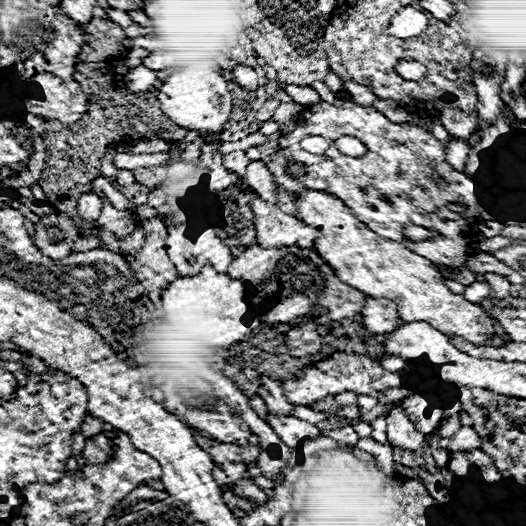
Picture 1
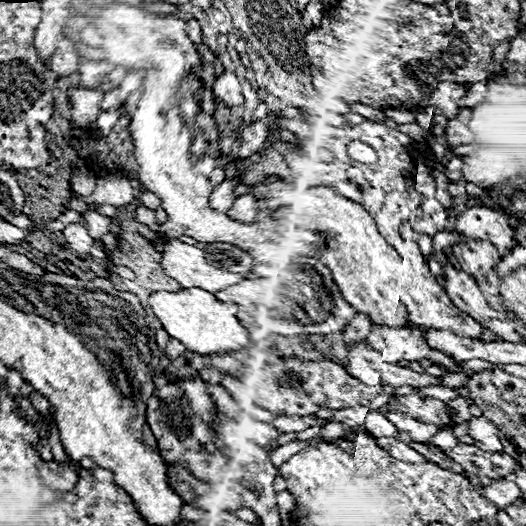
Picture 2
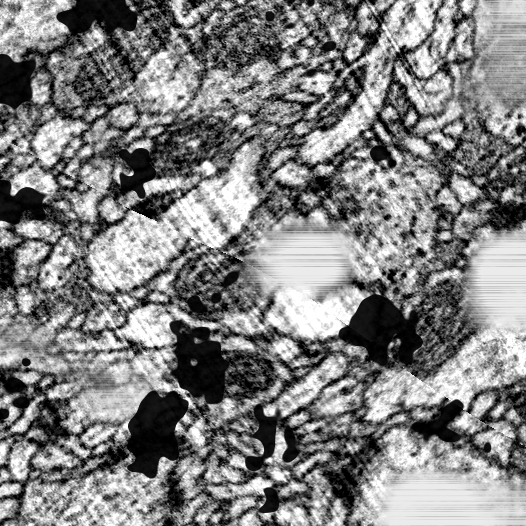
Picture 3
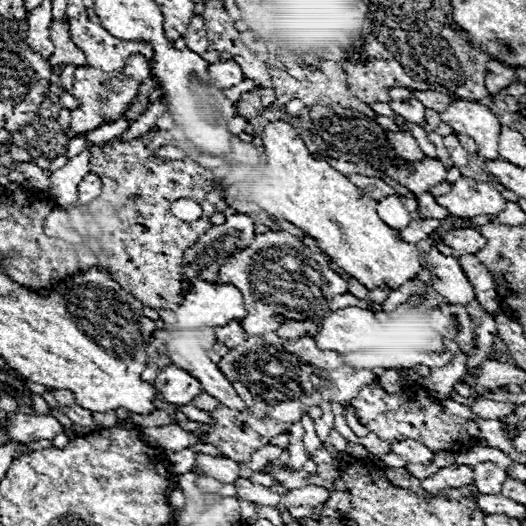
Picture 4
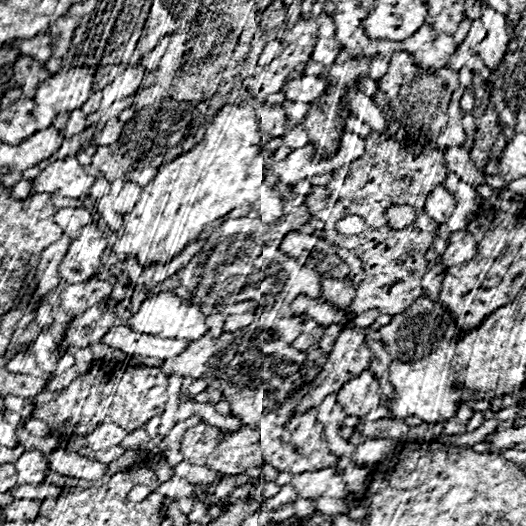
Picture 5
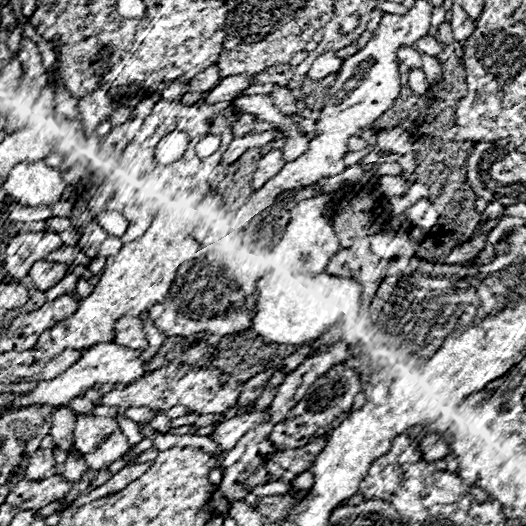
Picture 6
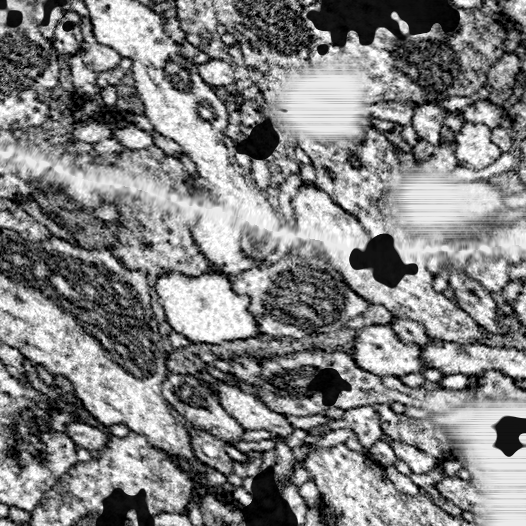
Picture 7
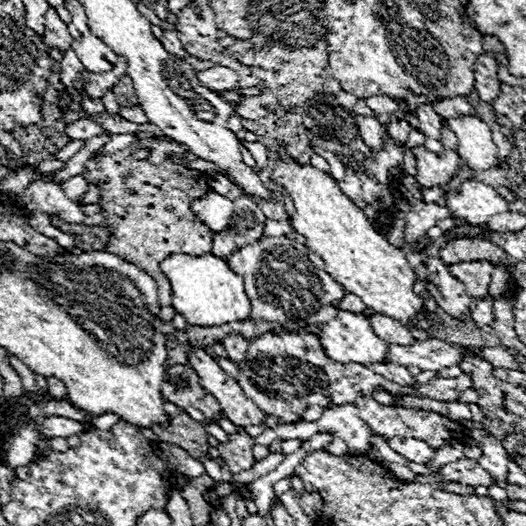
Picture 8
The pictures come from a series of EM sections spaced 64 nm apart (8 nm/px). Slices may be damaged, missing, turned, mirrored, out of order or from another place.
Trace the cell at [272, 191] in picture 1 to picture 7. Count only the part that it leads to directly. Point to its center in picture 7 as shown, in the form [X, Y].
[260, 168]

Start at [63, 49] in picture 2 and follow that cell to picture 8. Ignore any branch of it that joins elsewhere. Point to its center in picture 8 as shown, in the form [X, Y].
[57, 36]

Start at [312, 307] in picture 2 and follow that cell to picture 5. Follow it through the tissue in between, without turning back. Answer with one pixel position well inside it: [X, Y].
[248, 261]

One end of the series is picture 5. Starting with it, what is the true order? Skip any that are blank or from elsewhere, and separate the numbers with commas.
5, 4, 3, 8, 7, 2, 6, 1

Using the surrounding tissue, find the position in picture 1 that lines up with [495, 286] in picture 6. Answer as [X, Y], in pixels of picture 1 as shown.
[36, 271]

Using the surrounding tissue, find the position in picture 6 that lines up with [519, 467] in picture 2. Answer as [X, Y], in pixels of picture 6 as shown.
[7, 500]

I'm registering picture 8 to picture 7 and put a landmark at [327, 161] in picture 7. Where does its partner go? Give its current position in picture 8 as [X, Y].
[332, 151]

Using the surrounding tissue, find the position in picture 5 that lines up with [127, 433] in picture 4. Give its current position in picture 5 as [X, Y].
[411, 446]

